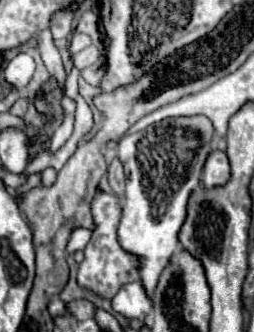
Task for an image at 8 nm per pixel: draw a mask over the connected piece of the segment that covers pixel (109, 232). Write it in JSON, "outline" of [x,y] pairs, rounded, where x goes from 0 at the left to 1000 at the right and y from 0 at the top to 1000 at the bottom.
{"outline":[[[382,581],[366,593],[358,611],[358,636],[366,636],[366,660],[382,672],[382,690],[366,696],[366,714],[350,726],[350,738],[335,744],[335,780],[311,798],[311,822],[303,822],[303,846],[319,864],[343,864],[358,877],[374,877],[398,895],[445,895],[484,858],[547,846],[547,804],[555,804],[555,780],[524,762],[492,762],[492,750],[476,750],[469,720],[461,720],[461,678],[476,660],[476,623],[484,605],[453,587],[429,581]]]}

